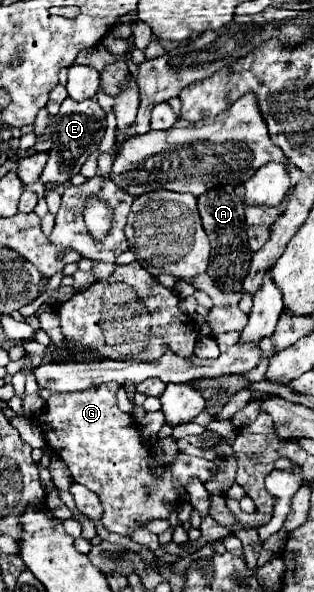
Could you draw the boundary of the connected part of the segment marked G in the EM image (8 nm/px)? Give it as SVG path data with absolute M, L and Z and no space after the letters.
M106 383L100 387L76 391L76 393L52 393L50 399L46 401L44 409L40 411L40 415L36 415L34 421L46 433L48 445L68 465L74 481L88 487L90 491L94 491L100 497L100 501L104 505L104 515L102 515L104 529L110 533L130 537L134 531L146 527L154 519L168 519L172 513L172 507L178 503L180 491L186 487L186 483L190 479L200 479L202 483L206 483L218 475L218 467L212 461L206 461L200 457L190 457L186 453L176 453L172 463L162 465L162 475L158 477L156 475L158 469L152 465L156 461L156 455L140 437L138 423L128 413L122 413L116 405L118 387L120 387L118 383Z

